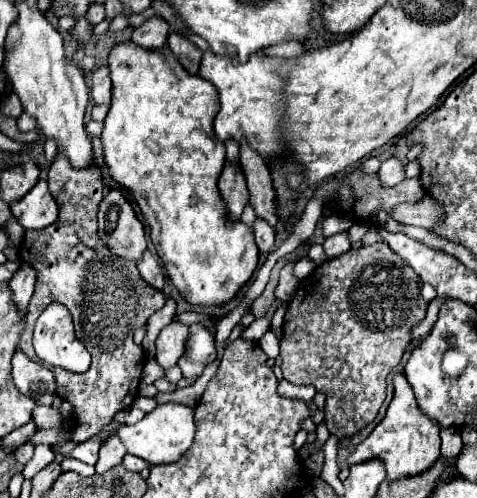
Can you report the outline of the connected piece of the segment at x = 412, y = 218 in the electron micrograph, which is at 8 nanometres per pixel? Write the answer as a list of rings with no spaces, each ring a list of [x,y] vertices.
[[[426,194],[420,203],[400,203],[390,213],[398,223],[404,225],[416,225],[430,229],[440,221],[440,205],[432,201],[432,197]]]

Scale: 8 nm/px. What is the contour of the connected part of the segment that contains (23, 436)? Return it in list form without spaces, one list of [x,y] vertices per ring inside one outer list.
[[[28,421],[26,425],[18,427],[16,431],[12,431],[6,439],[4,439],[4,445],[2,447],[20,447],[26,443],[26,439],[36,431],[36,425],[32,421]]]

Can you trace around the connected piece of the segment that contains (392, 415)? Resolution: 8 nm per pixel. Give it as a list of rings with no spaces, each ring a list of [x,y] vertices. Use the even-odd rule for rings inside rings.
[[[396,375],[394,377],[394,399],[388,405],[386,417],[376,425],[376,429],[370,433],[368,439],[364,439],[354,453],[346,459],[346,465],[356,465],[356,463],[364,463],[364,461],[372,461],[378,459],[384,463],[386,467],[386,479],[398,481],[402,477],[414,477],[420,475],[424,471],[428,471],[440,457],[440,427],[424,417],[424,413],[420,413],[416,401],[414,401],[414,393],[406,381],[404,375]]]

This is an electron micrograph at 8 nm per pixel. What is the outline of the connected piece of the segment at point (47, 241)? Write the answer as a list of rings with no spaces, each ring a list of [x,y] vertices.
[[[58,153],[48,171],[48,187],[60,207],[60,215],[50,227],[26,231],[20,247],[22,261],[36,269],[36,291],[28,305],[26,327],[18,347],[30,359],[38,361],[32,347],[32,331],[38,315],[50,303],[68,307],[74,317],[76,335],[92,355],[92,365],[80,375],[60,367],[52,367],[52,373],[58,385],[58,397],[74,407],[74,427],[70,429],[72,441],[82,443],[104,429],[118,411],[128,409],[136,399],[144,367],[144,351],[132,341],[132,333],[166,303],[166,297],[162,291],[152,289],[142,281],[136,265],[116,257],[100,241],[96,233],[96,215],[104,197],[104,183],[96,165],[88,169],[72,169],[64,153]]]

